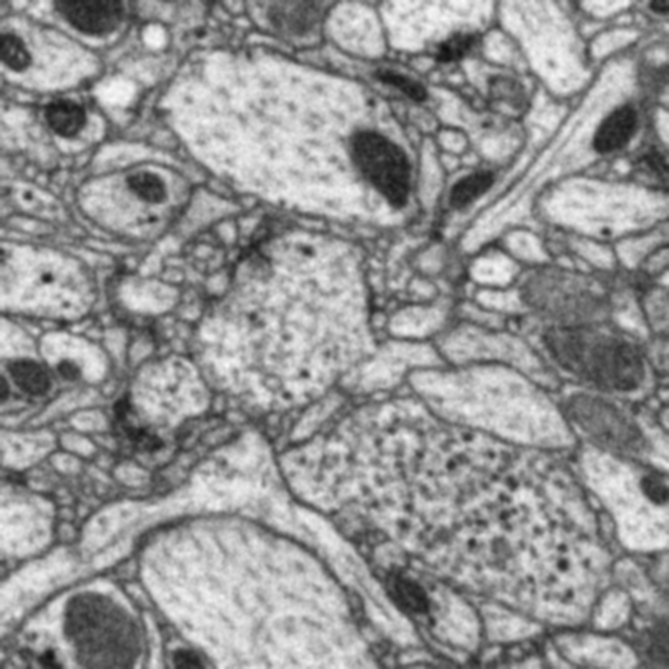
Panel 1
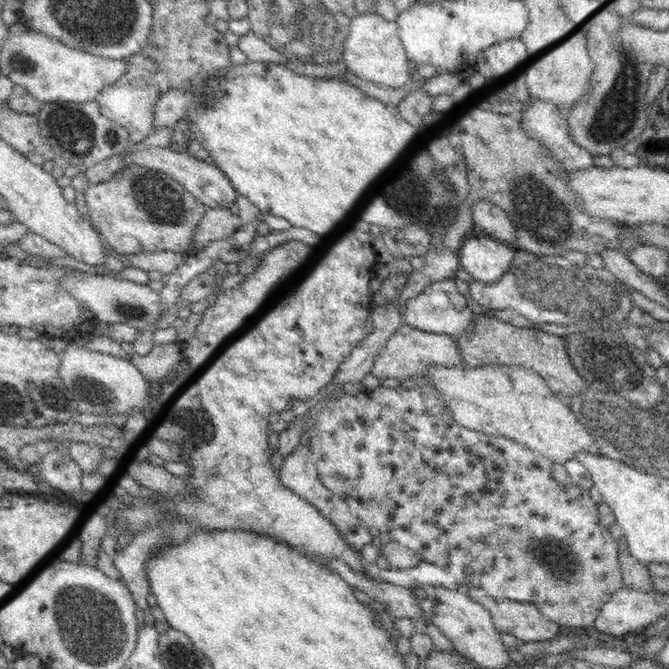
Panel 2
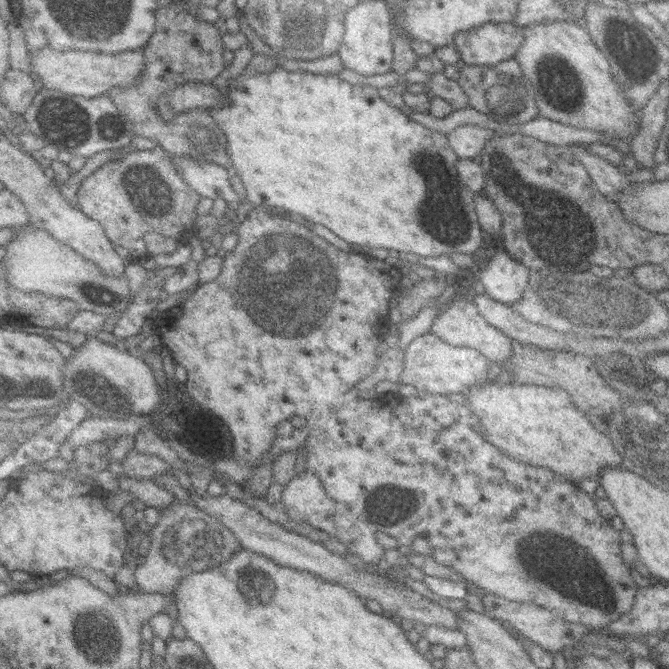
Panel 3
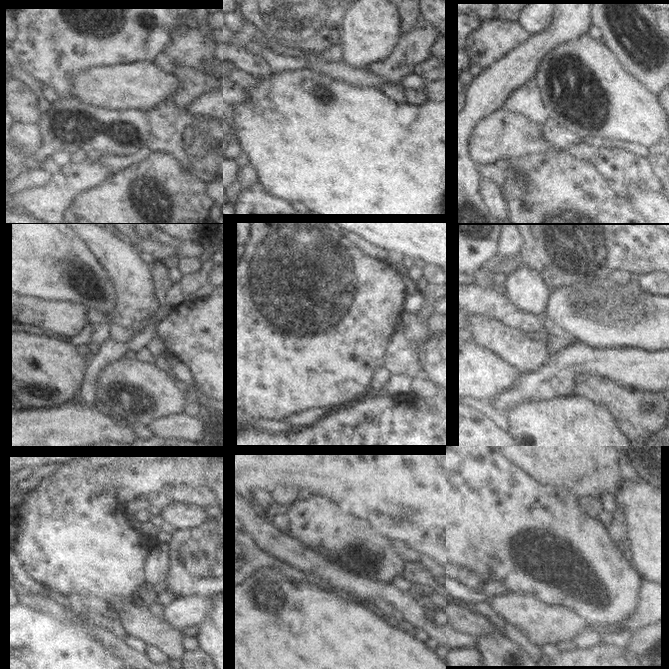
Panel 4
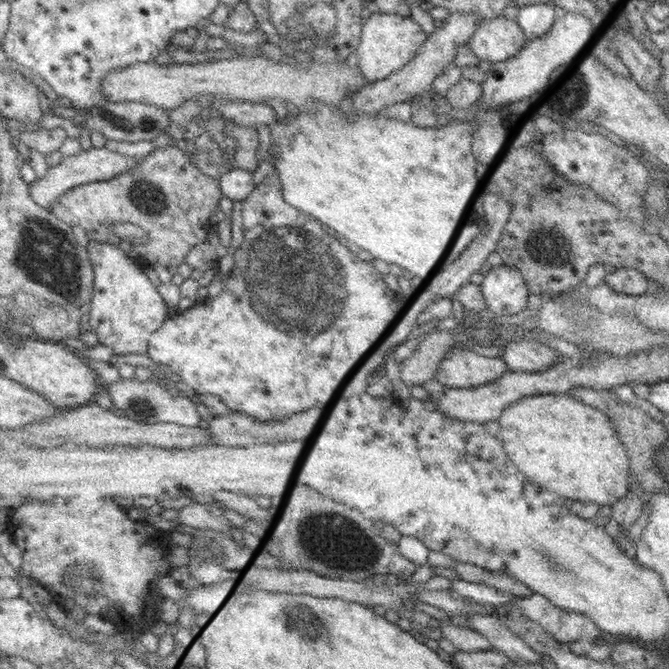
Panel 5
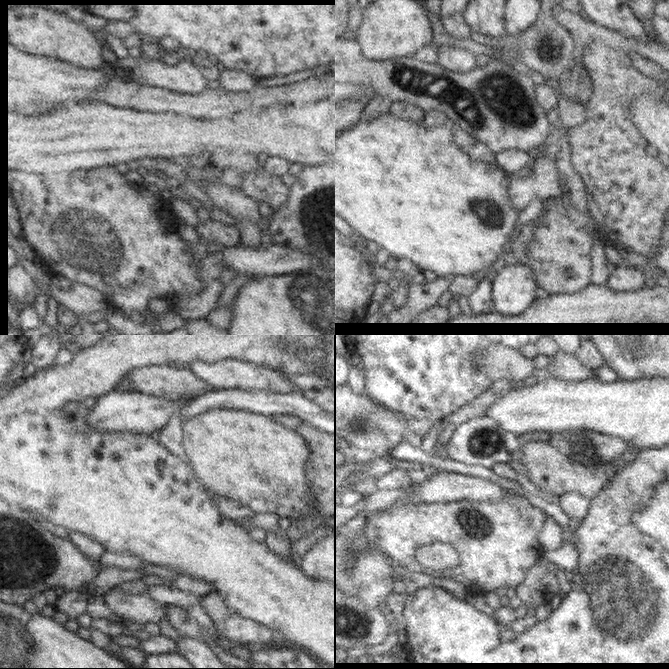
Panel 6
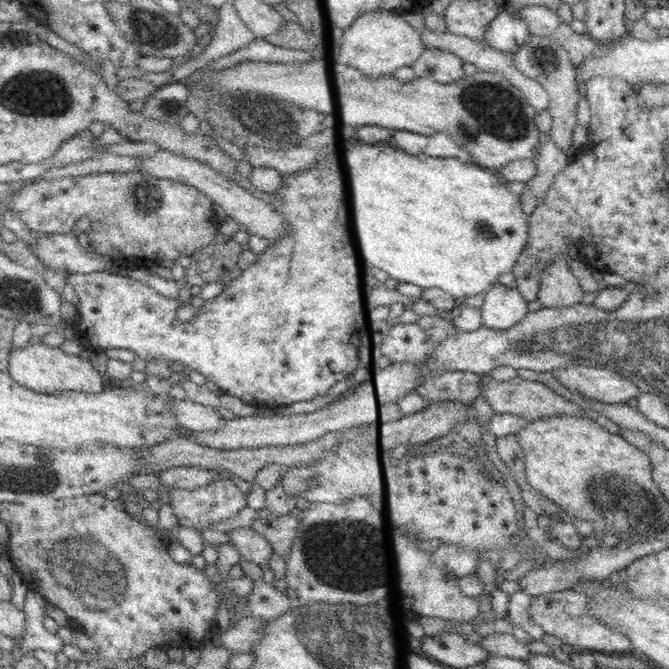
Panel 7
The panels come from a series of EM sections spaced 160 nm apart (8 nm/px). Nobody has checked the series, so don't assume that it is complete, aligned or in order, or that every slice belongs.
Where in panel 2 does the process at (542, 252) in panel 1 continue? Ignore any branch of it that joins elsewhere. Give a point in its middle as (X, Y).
(497, 224)

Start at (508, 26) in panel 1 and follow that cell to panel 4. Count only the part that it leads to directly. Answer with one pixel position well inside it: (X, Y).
(585, 90)

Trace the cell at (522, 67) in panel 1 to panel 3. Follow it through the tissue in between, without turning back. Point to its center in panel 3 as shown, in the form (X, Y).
(489, 44)

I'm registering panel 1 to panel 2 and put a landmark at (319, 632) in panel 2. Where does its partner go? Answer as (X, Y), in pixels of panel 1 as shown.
(325, 638)

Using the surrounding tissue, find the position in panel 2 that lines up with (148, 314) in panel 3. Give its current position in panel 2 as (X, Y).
(161, 327)

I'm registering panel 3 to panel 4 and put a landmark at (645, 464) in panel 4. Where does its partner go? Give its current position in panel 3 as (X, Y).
(654, 468)

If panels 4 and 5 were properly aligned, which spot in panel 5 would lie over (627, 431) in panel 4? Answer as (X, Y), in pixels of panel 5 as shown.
(605, 423)

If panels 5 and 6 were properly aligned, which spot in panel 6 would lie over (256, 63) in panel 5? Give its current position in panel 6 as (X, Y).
(585, 387)

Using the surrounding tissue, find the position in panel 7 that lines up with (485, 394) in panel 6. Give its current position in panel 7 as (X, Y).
(160, 65)

